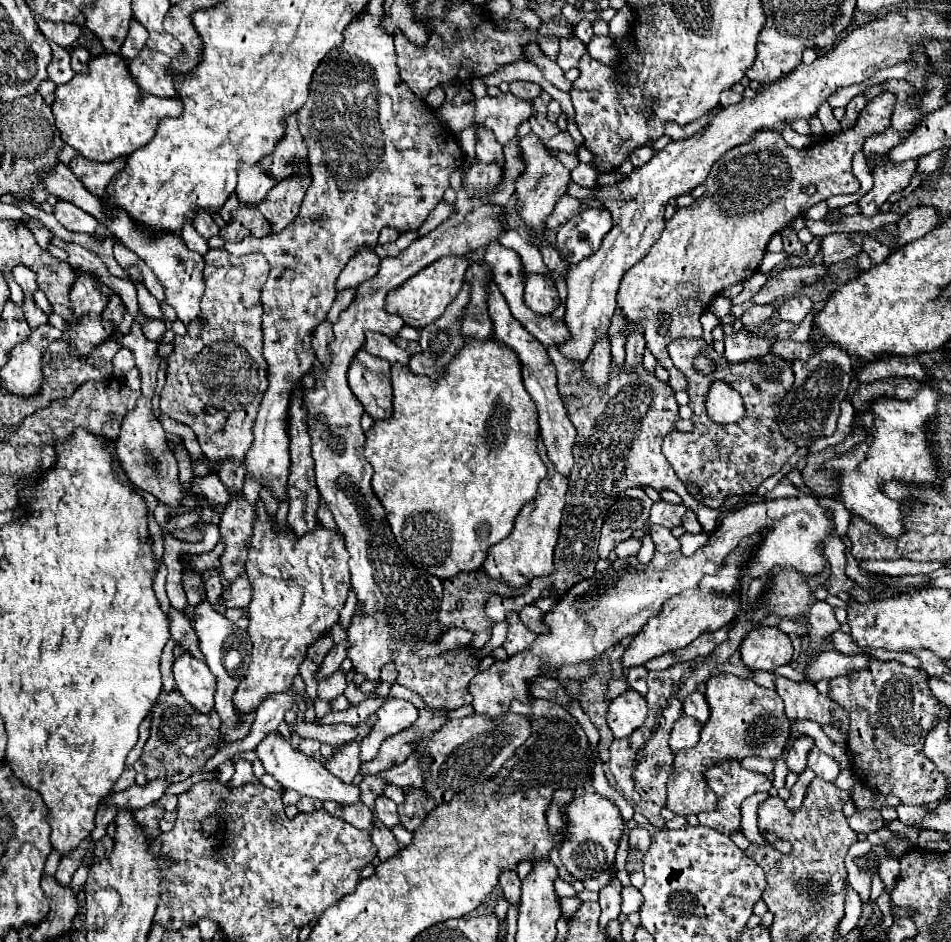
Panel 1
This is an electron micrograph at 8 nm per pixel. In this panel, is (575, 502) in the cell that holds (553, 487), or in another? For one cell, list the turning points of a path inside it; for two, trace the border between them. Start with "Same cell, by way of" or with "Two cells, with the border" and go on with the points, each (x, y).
Two cells, with the border (552, 578), (555, 573), (553, 558), (559, 537), (569, 476)

